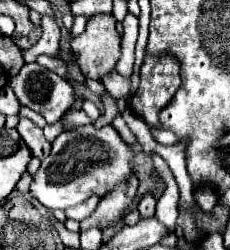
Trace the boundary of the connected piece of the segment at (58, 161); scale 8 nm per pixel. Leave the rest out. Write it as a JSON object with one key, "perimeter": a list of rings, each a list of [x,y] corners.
{"perimeter":[[[89,124],[61,132],[53,142],[51,154],[41,162],[37,174],[33,176],[29,192],[49,210],[65,210],[87,200],[91,194],[101,198],[119,182],[127,180],[133,170],[133,154],[135,146],[125,144],[113,126],[103,126],[97,130],[93,124]]]}

